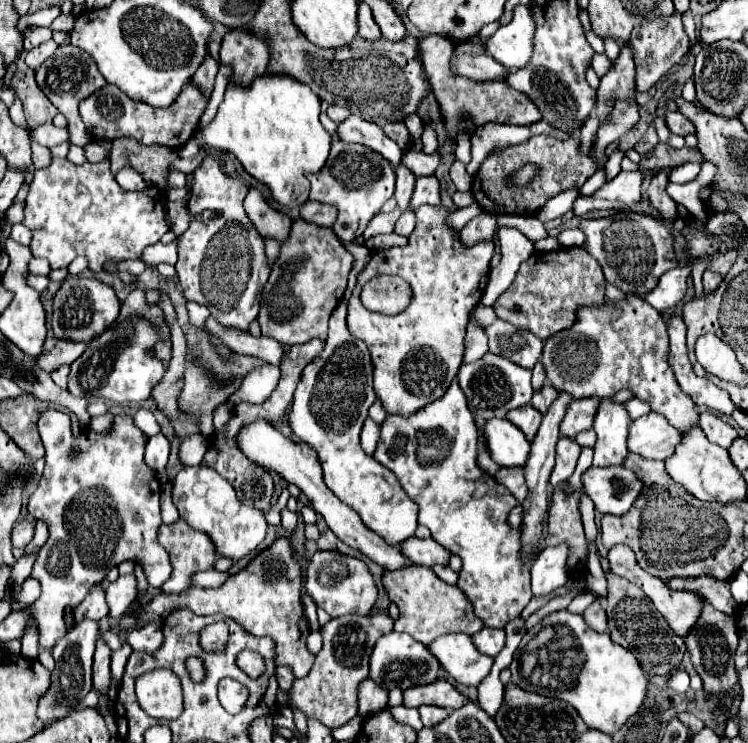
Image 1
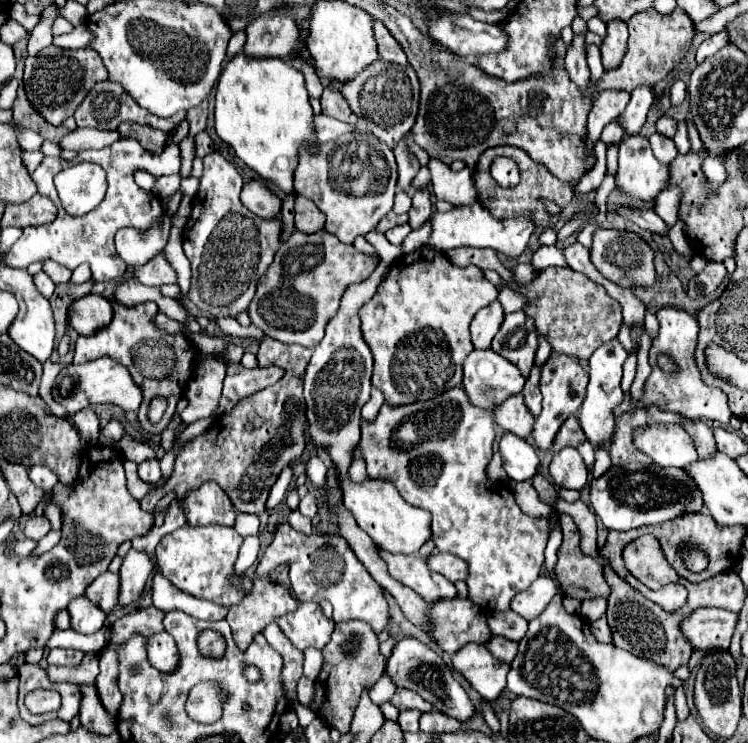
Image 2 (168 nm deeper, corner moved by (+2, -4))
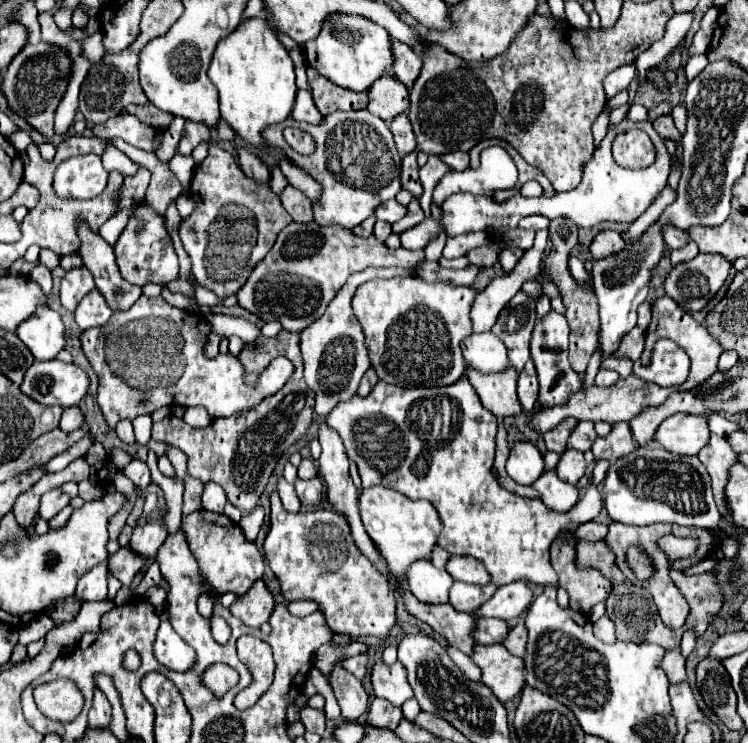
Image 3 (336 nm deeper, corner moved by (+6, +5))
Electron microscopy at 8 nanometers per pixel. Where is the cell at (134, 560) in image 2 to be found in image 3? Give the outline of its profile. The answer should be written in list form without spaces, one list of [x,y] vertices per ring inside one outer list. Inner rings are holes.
[[[161,507],[161,509],[157,511],[157,515],[151,517],[143,527],[135,527],[133,537],[131,537],[131,541],[129,541],[129,547],[131,547],[137,555],[155,559],[157,549],[163,545],[163,541],[165,541],[167,535],[169,535],[169,531],[167,531],[167,527],[165,527],[165,521],[163,521],[165,515],[167,515],[167,507]]]

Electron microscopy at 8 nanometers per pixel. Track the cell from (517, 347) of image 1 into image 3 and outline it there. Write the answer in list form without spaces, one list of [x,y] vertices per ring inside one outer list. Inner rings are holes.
[[[525,281],[519,293],[503,307],[491,329],[505,343],[509,363],[515,365],[517,371],[521,371],[529,359],[529,337],[537,319],[535,297],[541,293],[539,281]]]

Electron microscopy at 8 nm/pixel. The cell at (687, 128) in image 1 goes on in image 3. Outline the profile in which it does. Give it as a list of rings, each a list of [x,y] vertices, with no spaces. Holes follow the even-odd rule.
[[[663,115],[663,117],[655,119],[655,121],[653,121],[653,127],[655,127],[655,131],[657,131],[663,139],[671,139],[671,141],[679,141],[679,139],[681,139],[681,133],[677,131],[671,115]]]

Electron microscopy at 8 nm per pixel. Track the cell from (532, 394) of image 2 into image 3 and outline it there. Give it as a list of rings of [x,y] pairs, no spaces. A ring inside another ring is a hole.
[[[531,359],[525,363],[523,371],[519,373],[517,393],[519,393],[521,407],[527,409],[527,411],[533,411],[535,409],[535,403],[537,403],[537,397],[539,397],[539,381],[537,381],[535,365],[531,363]]]

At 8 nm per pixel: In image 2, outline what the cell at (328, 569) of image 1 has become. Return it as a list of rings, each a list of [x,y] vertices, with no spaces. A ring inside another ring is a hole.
[[[283,522],[271,546],[265,550],[261,562],[257,564],[257,574],[271,572],[277,564],[287,562],[289,564],[289,578],[295,596],[305,600],[329,600],[333,606],[333,620],[335,622],[347,622],[347,620],[365,620],[369,622],[375,632],[383,632],[387,628],[389,612],[387,602],[383,596],[381,586],[371,578],[371,574],[363,568],[359,558],[351,552],[349,544],[339,536],[327,536],[327,534],[311,534],[305,536],[301,532],[295,532],[289,522]]]

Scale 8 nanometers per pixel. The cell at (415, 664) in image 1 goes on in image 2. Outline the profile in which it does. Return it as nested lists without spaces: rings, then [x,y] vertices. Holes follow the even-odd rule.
[[[403,638],[395,644],[391,656],[387,658],[385,674],[391,676],[391,680],[397,688],[415,690],[421,698],[431,702],[437,710],[441,710],[447,716],[453,716],[461,722],[467,722],[473,714],[473,704],[469,702],[469,696],[465,694],[461,684],[451,676],[445,662],[439,658],[439,654],[435,650],[427,648],[417,638]]]

